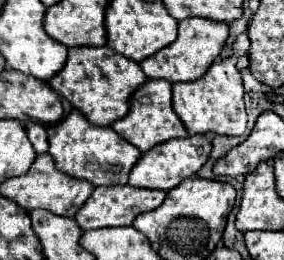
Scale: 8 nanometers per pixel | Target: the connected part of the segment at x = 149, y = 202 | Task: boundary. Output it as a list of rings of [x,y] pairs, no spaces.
[[[111,185],[111,187],[95,187],[95,193],[87,199],[87,203],[77,211],[75,221],[81,229],[99,229],[99,227],[125,227],[131,225],[139,213],[157,209],[163,199],[165,191],[157,189],[137,189],[131,185]]]

